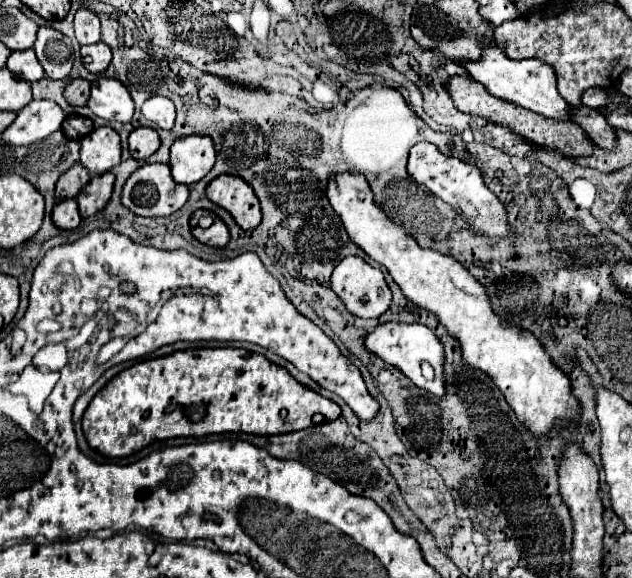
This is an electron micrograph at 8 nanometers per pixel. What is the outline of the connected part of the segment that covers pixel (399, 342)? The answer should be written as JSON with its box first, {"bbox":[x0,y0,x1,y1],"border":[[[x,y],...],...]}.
{"bbox":[366,323,446,399],"border":[[[384,323],[378,325],[366,337],[366,347],[374,355],[378,355],[388,365],[400,369],[416,387],[426,389],[428,393],[436,395],[438,399],[446,397],[446,383],[444,383],[444,347],[436,339],[436,335],[420,325],[420,323]]]}

